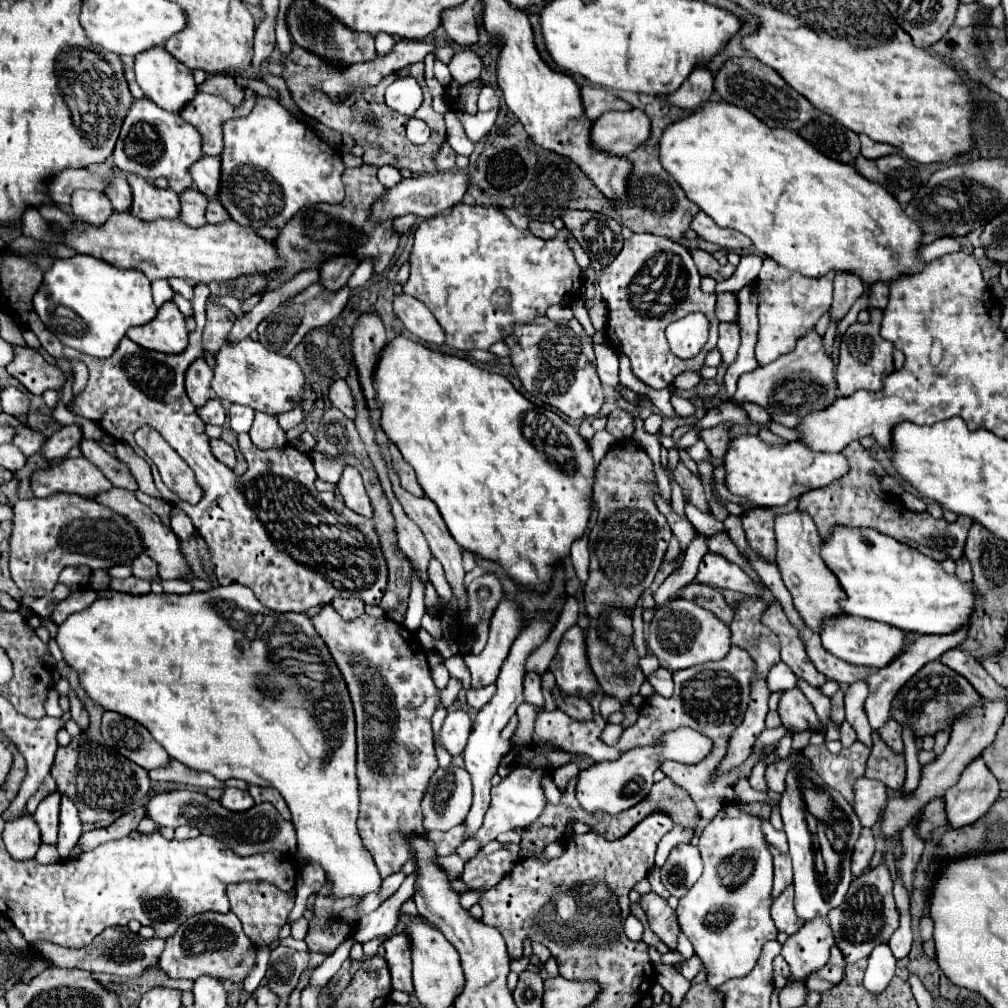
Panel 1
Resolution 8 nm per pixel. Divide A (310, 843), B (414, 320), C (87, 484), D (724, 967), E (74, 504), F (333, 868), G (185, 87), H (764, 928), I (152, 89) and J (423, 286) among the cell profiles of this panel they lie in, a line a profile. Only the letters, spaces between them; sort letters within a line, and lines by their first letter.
A F
B
C
D H
E
G I
J

